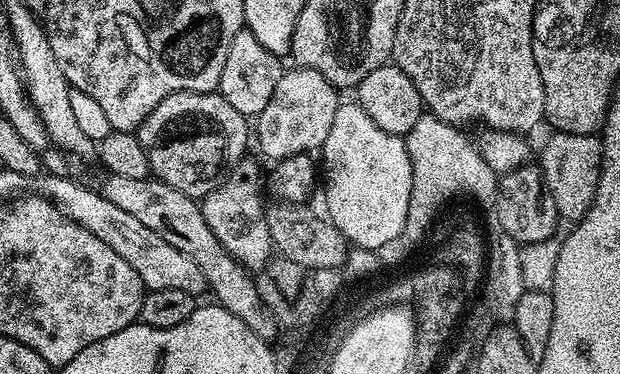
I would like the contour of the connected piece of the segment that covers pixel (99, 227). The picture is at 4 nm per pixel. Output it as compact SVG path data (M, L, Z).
M56 174L50 175L49 178L44 177L33 177L31 189L51 198L68 217L82 224L82 228L94 232L94 236L98 236L102 244L110 244L110 248L114 248L114 252L118 252L118 256L122 256L122 260L126 260L126 264L130 264L130 268L138 272L148 290L179 288L180 291L190 292L193 296L205 293L206 283L202 272L198 264L194 264L194 260L186 256L186 252L178 252L174 244L166 244L166 240L162 240L158 232L150 232L150 228L134 220L130 212L122 212L122 208L110 204L110 200L106 200L103 193L96 191L95 194L94 191L79 186L72 178L59 178Z

